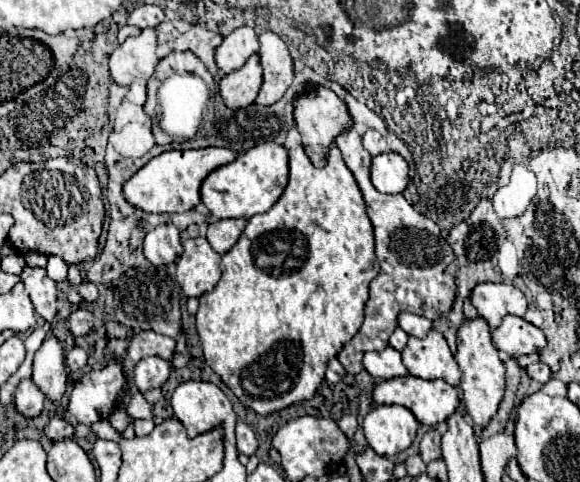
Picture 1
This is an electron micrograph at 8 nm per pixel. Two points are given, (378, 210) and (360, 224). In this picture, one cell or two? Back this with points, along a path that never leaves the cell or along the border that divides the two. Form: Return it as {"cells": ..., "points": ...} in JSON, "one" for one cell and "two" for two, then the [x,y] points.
{"cells":"two","points":[[377,276],[380,272],[380,264],[375,254],[374,228],[371,220],[369,220],[361,189],[347,166]]}

